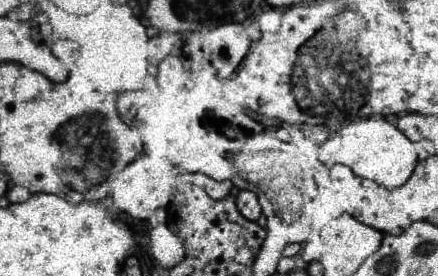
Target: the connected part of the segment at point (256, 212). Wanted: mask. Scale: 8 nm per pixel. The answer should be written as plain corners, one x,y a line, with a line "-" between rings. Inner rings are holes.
241,191
237,195
237,207
239,207
241,215
251,221
257,221
261,215
261,205
259,205
255,193
251,193
251,191

